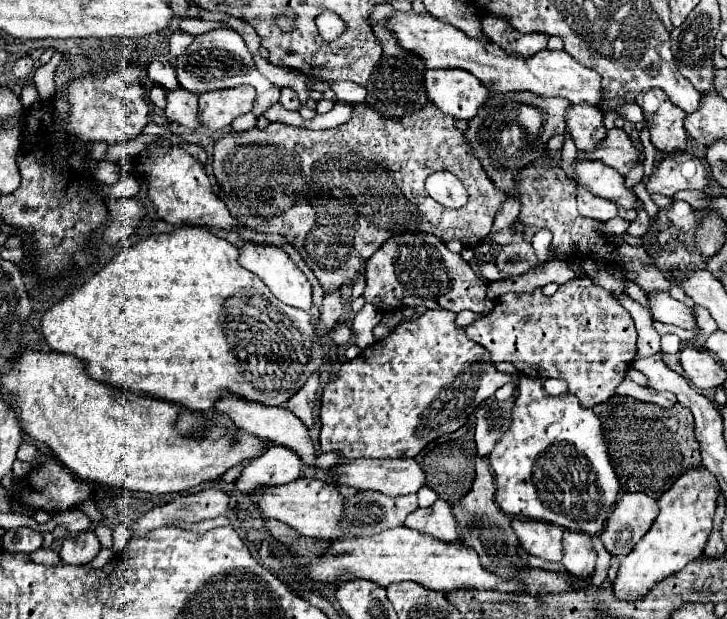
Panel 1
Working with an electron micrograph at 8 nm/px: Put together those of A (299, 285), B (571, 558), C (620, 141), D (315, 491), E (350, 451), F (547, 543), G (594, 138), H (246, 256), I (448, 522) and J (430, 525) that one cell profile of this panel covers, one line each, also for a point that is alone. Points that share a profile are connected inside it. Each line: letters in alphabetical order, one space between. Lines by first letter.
A H
B
C
D
E
F
G
I J

